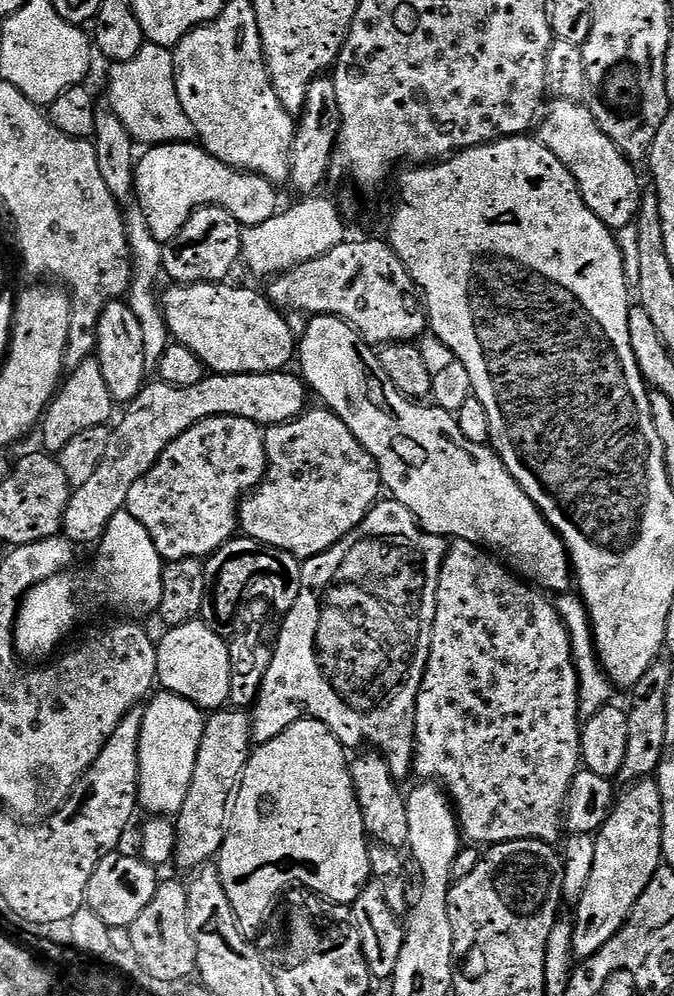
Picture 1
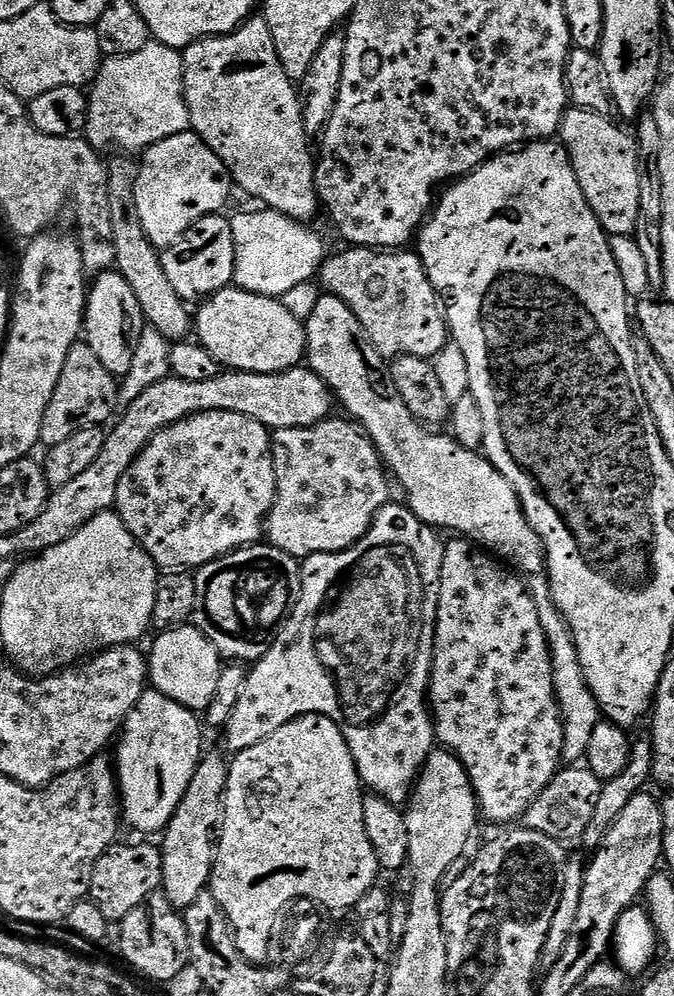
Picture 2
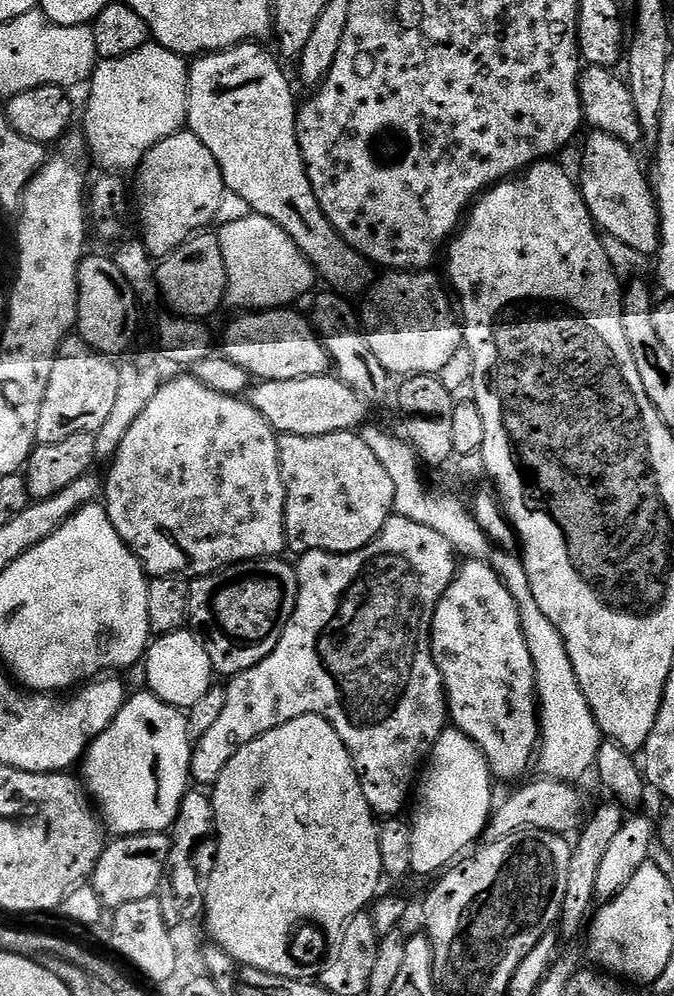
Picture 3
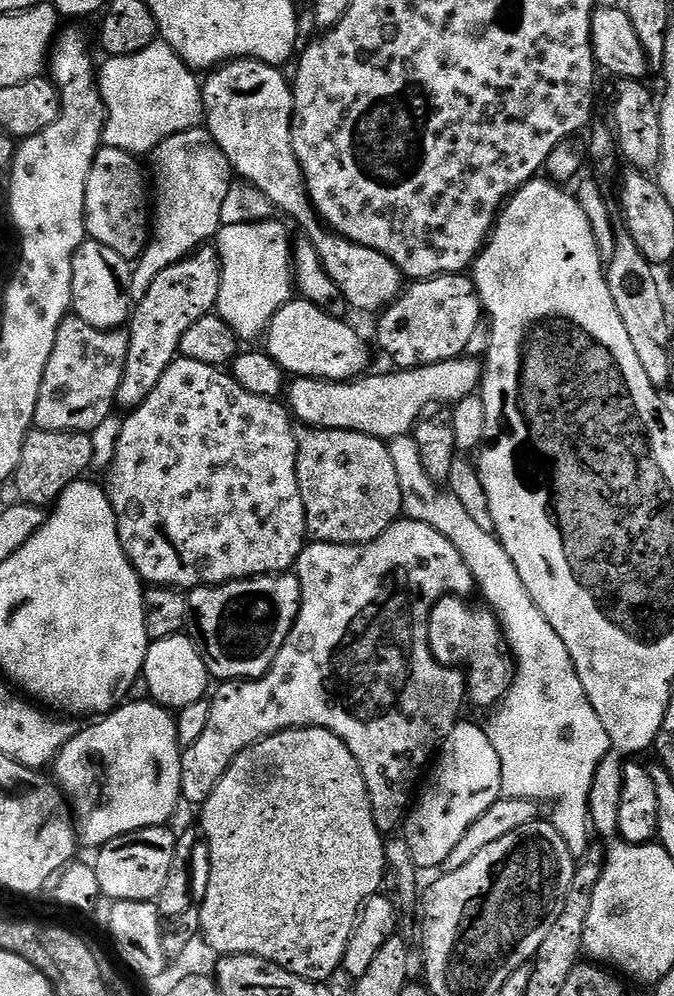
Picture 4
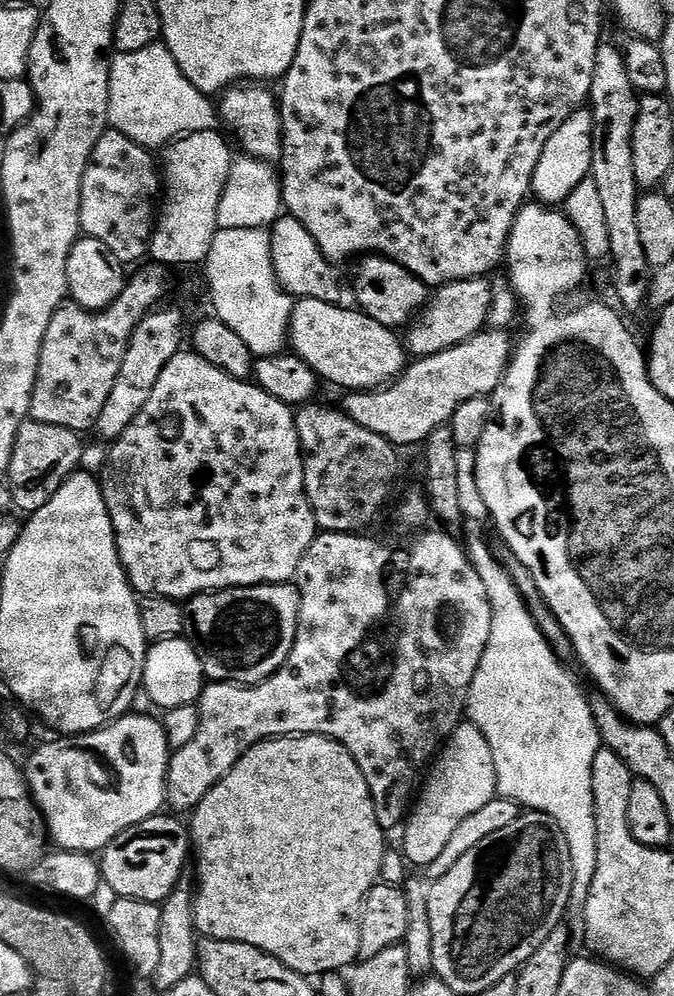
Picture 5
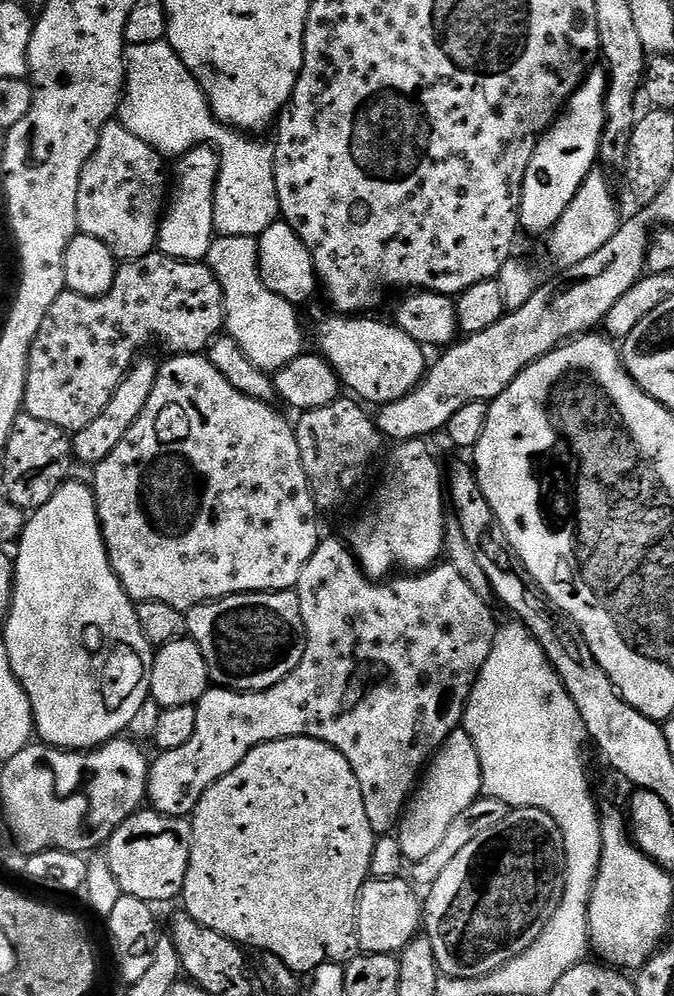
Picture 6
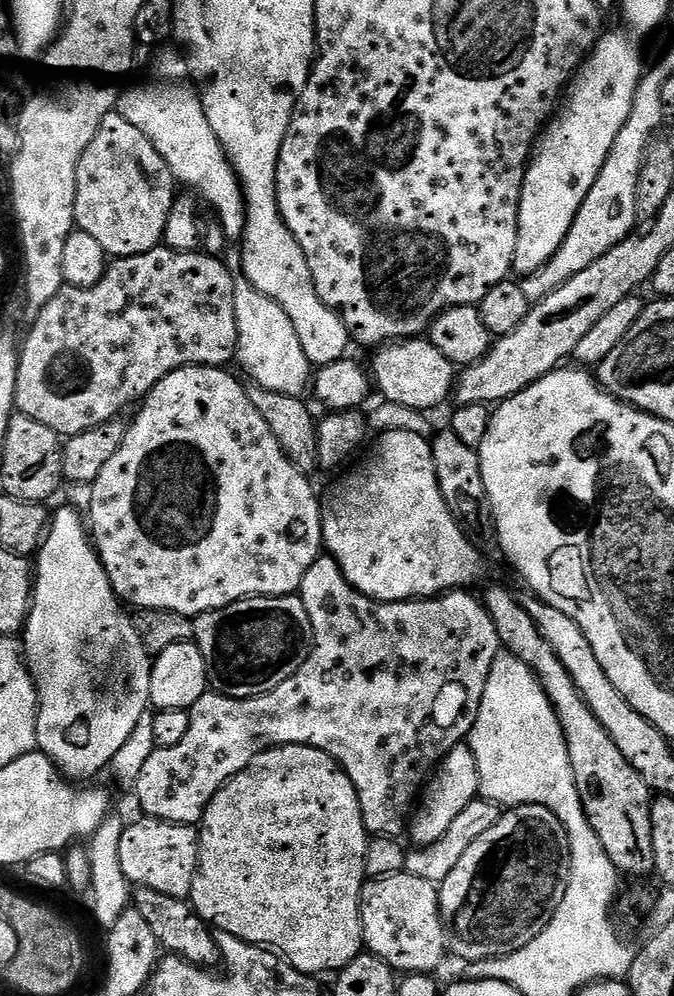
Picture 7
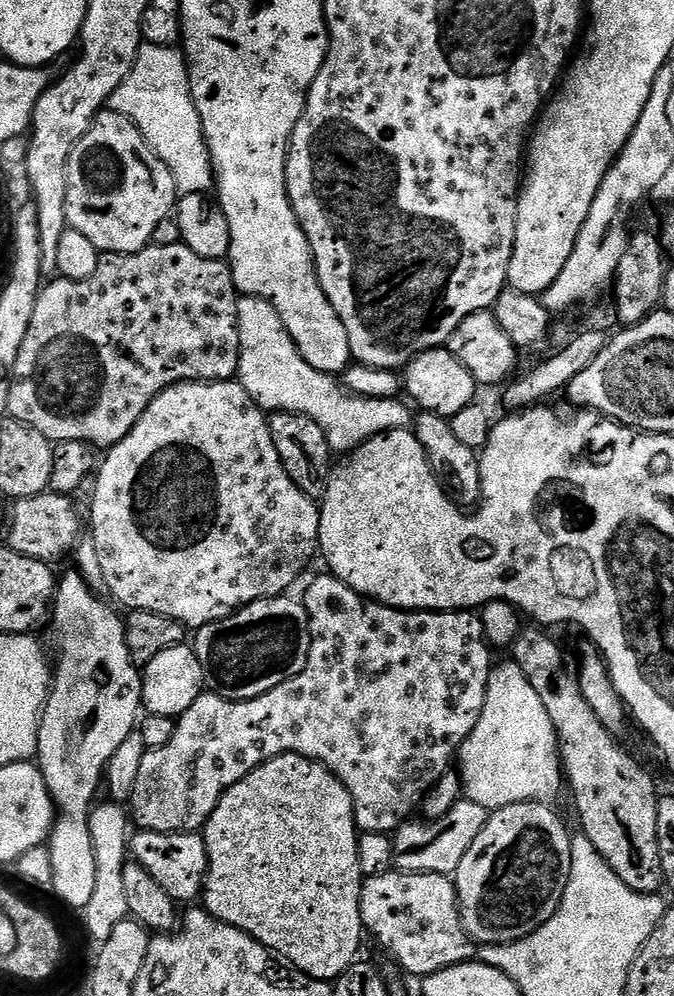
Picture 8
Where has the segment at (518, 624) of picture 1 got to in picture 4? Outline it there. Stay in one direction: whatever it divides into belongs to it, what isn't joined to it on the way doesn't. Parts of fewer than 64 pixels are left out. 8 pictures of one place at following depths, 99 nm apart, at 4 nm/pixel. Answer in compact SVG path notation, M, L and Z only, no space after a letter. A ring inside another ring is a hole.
M444 596L437 602L428 619L428 641L439 664L463 671L467 699L480 708L492 710L503 700L512 684L514 660L495 612L483 603L471 604L470 601L462 596Z

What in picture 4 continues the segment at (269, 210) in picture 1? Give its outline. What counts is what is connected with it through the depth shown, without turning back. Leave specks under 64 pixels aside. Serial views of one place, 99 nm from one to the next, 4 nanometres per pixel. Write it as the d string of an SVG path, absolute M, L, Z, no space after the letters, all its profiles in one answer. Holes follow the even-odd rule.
M197 126L166 138L150 153L150 160L154 211L150 216L148 245L139 260L135 261L132 281L128 287L128 297L133 302L146 298L150 282L154 282L154 278L158 278L158 274L162 274L166 266L182 262L182 258L207 245L217 235L222 227L222 206L230 187L226 154L222 154L214 138L203 127Z

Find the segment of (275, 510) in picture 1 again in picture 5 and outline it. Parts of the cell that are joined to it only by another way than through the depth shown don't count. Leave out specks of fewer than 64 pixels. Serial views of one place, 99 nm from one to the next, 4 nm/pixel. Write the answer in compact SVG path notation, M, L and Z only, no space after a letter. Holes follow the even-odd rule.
M319 402L305 404L296 412L296 429L300 439L300 448L304 451L304 485L310 506L314 510L316 526L320 532L359 533L367 524L376 520L376 515L388 504L392 496L392 483L396 480L396 471L400 460L396 457L397 445L378 438L378 434L358 426L354 418L347 416L339 407L327 408Z

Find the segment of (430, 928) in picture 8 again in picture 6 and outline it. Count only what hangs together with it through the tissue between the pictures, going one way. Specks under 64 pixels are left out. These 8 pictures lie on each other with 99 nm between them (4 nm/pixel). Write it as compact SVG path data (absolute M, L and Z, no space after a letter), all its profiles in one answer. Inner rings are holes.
M399 876L385 880L369 878L365 882L360 892L360 905L356 911L361 953L398 954L415 936L421 935L424 923L424 904L421 893L419 896L415 890L417 891L407 879Z

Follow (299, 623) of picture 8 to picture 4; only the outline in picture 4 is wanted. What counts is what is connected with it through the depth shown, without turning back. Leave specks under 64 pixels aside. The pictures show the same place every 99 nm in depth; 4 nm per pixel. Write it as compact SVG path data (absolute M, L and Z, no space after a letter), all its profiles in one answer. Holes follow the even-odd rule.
M291 571L274 576L249 576L247 580L229 580L226 584L213 584L193 588L187 593L190 635L204 655L209 677L216 682L256 680L272 668L278 650L286 642L300 609L300 580Z

